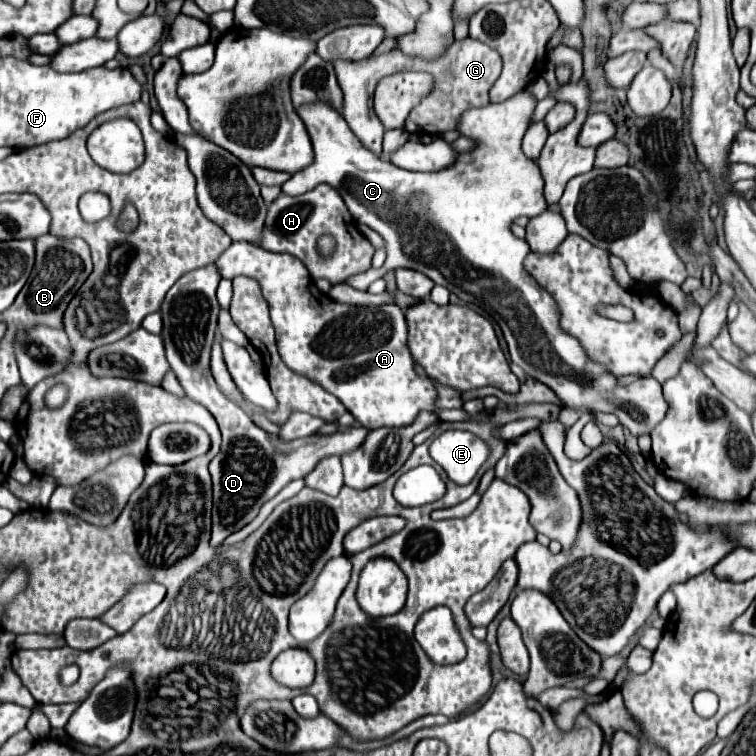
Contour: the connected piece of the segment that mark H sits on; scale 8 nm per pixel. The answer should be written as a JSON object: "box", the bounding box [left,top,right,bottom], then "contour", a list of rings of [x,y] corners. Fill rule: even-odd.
{"box":[261,183,375,285],"contour":[[[321,183],[315,189],[297,197],[289,197],[281,193],[269,205],[265,227],[267,231],[263,229],[263,241],[261,241],[263,249],[275,253],[289,253],[301,259],[313,279],[327,279],[331,285],[335,285],[345,281],[349,275],[363,273],[371,267],[371,257],[375,253],[375,247],[359,231],[353,215],[349,213],[337,189],[333,189],[327,183]],[[323,233],[333,235],[337,241],[337,251],[333,253],[333,257],[327,259],[319,257],[319,253],[315,251],[315,241]]]}

